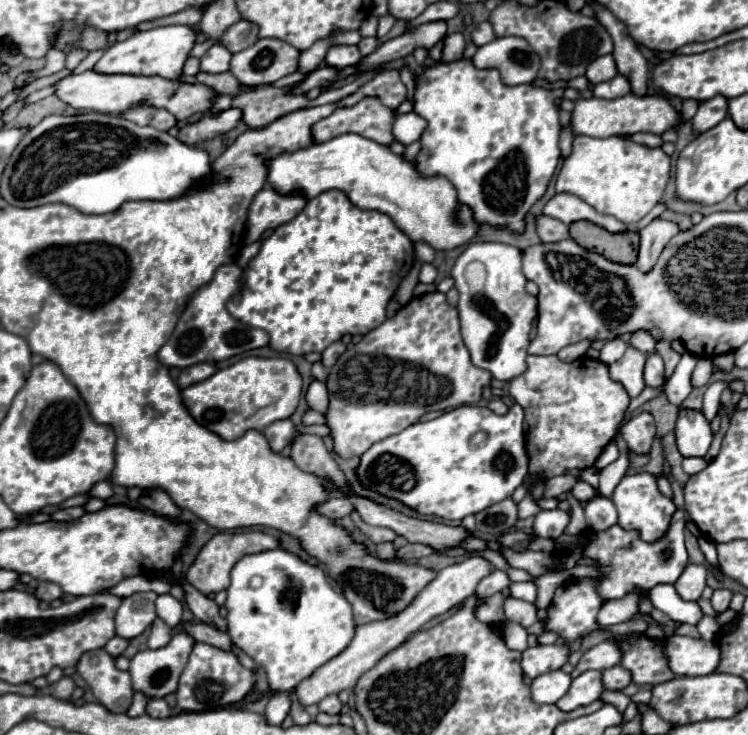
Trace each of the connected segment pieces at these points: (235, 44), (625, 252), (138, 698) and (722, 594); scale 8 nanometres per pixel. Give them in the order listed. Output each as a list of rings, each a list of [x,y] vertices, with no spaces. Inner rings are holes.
[[[238,20],[236,24],[224,30],[224,34],[218,38],[218,44],[226,46],[228,52],[236,54],[240,50],[246,50],[250,44],[256,44],[258,40],[258,26],[248,20]]]
[[[576,220],[570,226],[570,238],[574,238],[580,246],[606,256],[612,262],[634,264],[638,252],[638,232],[626,230],[620,234],[612,234],[602,226],[590,220]]]
[[[134,692],[132,696],[132,704],[128,708],[128,716],[142,716],[144,714],[144,708],[146,708],[146,696],[142,692]]]
[[[722,588],[722,590],[714,590],[714,594],[712,594],[712,598],[710,598],[716,614],[726,612],[728,606],[730,606],[730,600],[732,600],[732,592],[730,592],[730,590],[724,590],[724,588]]]

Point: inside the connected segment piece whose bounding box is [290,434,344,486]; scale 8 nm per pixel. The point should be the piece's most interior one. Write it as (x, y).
(309, 453)

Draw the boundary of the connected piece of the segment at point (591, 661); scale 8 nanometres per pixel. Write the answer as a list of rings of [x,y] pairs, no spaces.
[[[604,640],[582,654],[578,666],[572,670],[572,678],[580,676],[586,670],[606,670],[620,662],[620,648],[614,640]]]

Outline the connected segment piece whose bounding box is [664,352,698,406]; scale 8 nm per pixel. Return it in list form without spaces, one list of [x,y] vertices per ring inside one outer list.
[[[684,352],[676,370],[674,370],[674,374],[672,374],[672,378],[666,382],[666,386],[664,386],[666,388],[666,398],[674,406],[680,406],[682,400],[692,392],[690,374],[692,374],[696,362],[698,362],[696,356],[692,356],[690,352]]]

